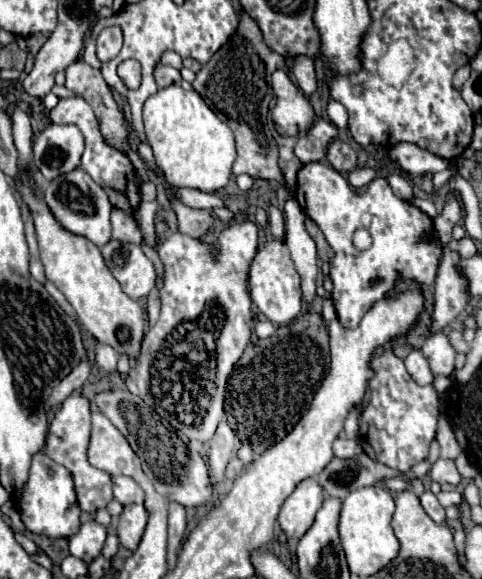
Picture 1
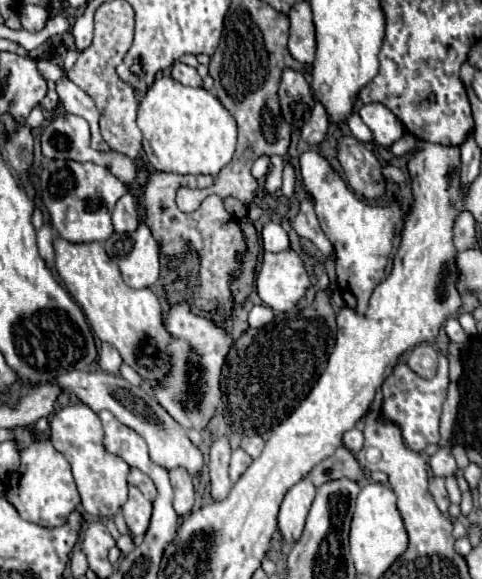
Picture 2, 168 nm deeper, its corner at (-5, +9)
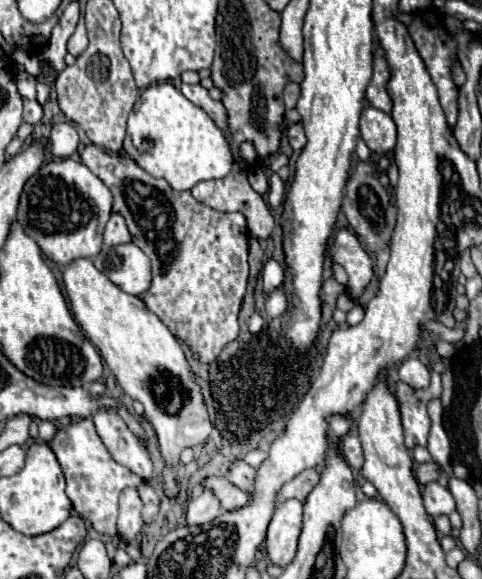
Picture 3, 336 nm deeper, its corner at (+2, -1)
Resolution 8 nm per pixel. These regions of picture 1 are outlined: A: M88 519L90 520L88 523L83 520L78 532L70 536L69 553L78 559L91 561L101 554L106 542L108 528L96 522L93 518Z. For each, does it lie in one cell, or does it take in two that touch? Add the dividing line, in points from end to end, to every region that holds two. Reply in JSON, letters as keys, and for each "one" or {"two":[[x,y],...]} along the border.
{"A":"one"}

